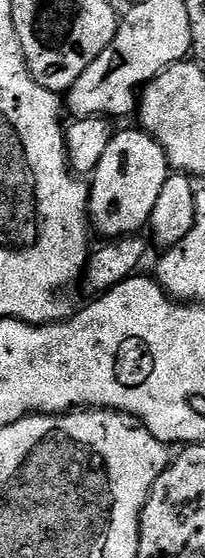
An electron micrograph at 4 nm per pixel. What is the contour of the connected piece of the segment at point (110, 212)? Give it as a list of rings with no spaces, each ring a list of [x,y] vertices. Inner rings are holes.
[[[140,127],[114,132],[111,143],[107,143],[107,152],[103,159],[99,159],[99,167],[91,174],[89,185],[89,215],[94,230],[102,233],[102,238],[116,239],[137,235],[150,224],[155,203],[159,200],[159,193],[171,174],[171,166],[165,148]]]

